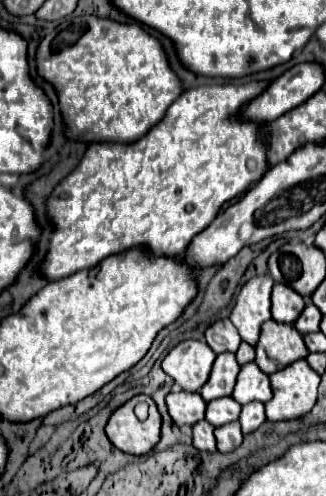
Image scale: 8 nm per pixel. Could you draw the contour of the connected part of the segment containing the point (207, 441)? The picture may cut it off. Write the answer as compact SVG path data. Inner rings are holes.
M199 420L199 424L193 424L193 446L205 452L215 452L215 436L213 426L207 420Z

